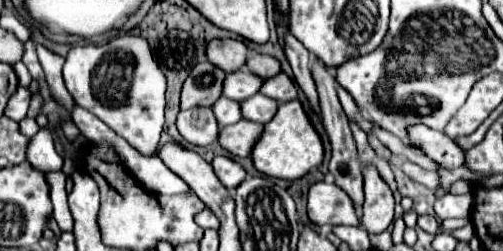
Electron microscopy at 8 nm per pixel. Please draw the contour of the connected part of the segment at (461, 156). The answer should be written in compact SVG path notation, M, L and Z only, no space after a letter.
M411 127L411 139L415 139L421 151L443 169L457 169L465 165L465 151L459 149L445 133L437 133L427 127Z

